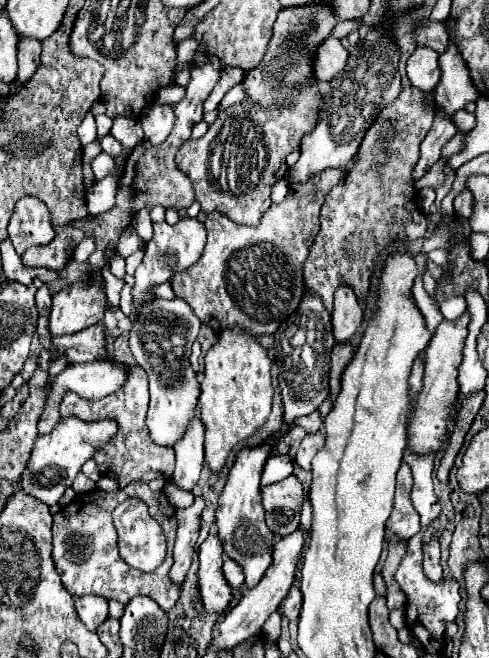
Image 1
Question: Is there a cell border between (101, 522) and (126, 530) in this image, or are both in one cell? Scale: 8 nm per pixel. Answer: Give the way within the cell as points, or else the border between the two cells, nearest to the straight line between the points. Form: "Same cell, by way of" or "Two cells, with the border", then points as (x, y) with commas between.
Two cells, with the border (120, 503), (112, 513), (113, 524), (117, 531), (119, 556), (131, 568), (147, 573), (156, 570), (161, 564), (164, 564), (165, 560)

